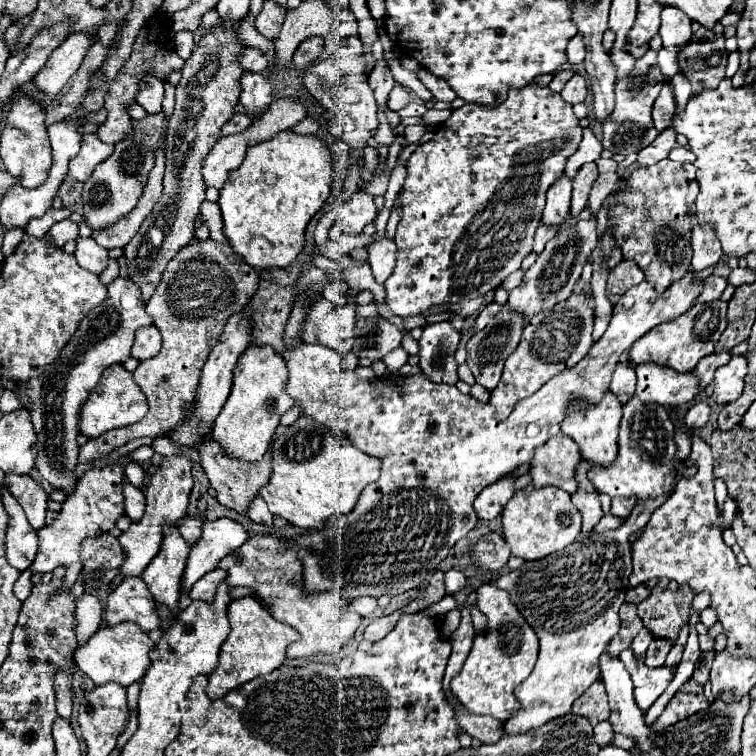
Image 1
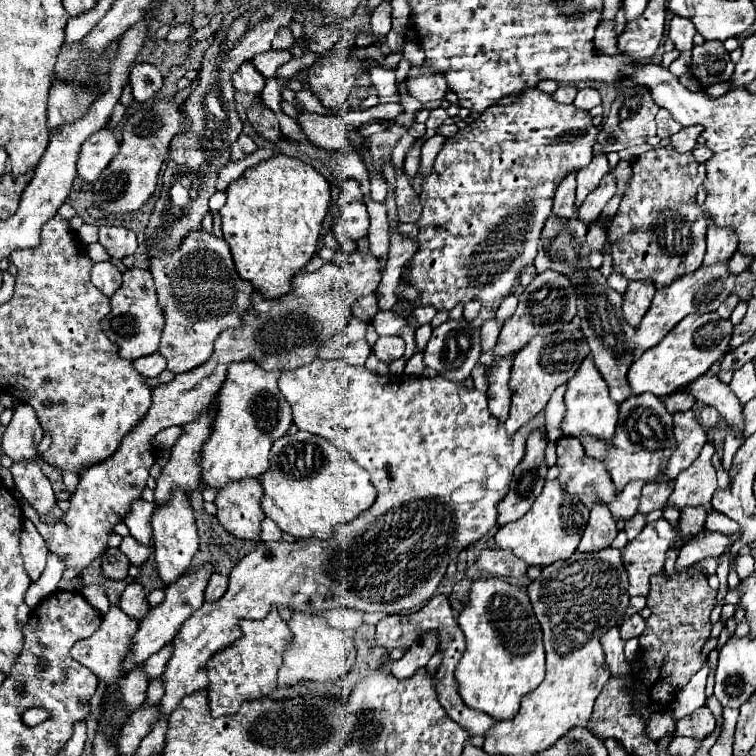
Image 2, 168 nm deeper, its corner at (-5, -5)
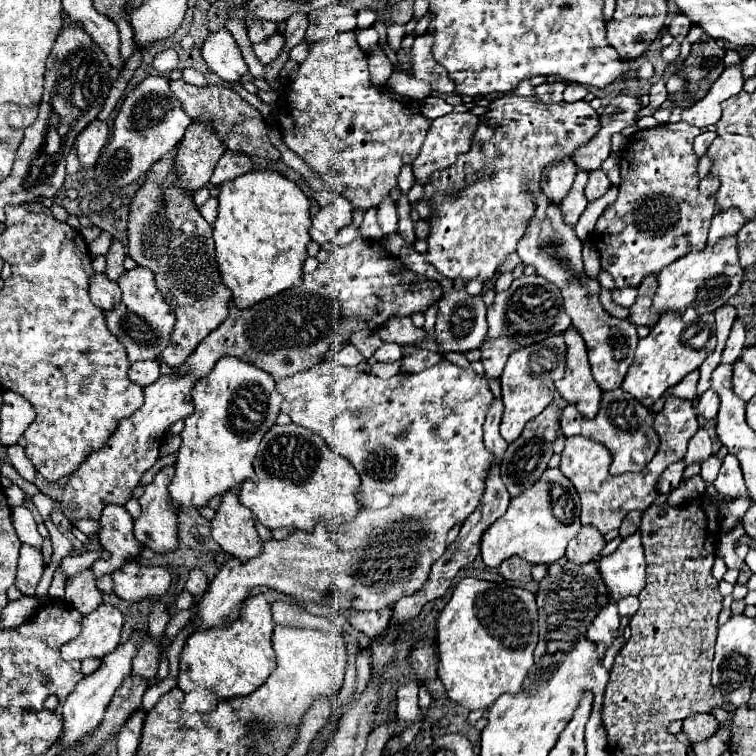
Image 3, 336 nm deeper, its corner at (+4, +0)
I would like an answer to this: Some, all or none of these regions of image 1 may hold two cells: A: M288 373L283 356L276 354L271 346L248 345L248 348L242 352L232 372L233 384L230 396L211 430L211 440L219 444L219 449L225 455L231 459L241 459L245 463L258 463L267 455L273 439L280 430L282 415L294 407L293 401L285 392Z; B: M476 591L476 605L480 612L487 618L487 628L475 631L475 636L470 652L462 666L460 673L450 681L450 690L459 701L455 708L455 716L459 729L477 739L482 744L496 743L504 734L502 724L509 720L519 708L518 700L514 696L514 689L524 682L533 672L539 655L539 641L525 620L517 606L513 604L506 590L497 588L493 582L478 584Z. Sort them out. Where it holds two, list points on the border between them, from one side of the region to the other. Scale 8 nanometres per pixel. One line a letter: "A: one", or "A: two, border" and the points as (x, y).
A: one
B: two, border (459, 706), (465, 707), (473, 713), (492, 715), (502, 723)

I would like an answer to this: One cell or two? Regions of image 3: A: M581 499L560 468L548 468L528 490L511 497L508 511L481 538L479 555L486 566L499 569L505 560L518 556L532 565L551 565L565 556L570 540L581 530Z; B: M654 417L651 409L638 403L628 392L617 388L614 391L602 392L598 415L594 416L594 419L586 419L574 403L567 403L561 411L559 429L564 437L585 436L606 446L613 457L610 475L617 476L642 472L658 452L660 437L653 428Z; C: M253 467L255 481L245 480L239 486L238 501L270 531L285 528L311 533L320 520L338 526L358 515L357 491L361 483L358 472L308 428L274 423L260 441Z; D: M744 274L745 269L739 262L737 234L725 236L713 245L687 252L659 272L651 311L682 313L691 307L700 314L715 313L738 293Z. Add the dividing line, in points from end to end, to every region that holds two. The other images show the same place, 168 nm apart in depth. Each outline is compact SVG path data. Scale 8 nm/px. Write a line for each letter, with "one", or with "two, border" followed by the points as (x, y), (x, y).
A: one
B: one
C: one
D: one

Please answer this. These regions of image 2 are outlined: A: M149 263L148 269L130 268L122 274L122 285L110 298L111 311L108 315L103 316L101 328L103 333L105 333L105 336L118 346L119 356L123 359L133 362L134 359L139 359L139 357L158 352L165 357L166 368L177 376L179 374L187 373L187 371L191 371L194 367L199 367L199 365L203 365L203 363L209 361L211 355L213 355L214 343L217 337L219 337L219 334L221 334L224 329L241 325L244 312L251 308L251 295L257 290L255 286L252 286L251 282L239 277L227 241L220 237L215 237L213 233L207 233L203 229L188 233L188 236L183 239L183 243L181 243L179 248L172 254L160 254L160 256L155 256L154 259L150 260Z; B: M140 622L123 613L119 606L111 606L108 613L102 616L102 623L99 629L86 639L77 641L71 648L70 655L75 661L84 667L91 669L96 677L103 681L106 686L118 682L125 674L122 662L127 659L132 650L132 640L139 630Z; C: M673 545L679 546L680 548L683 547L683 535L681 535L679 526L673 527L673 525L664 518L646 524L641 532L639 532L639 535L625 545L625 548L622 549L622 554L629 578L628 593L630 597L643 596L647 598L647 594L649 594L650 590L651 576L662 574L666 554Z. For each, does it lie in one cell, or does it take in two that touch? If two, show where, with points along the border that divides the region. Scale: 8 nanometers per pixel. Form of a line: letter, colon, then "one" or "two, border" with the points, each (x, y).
A: two, border (148, 269), (152, 276), (158, 307), (163, 316), (158, 351)
B: one
C: one

